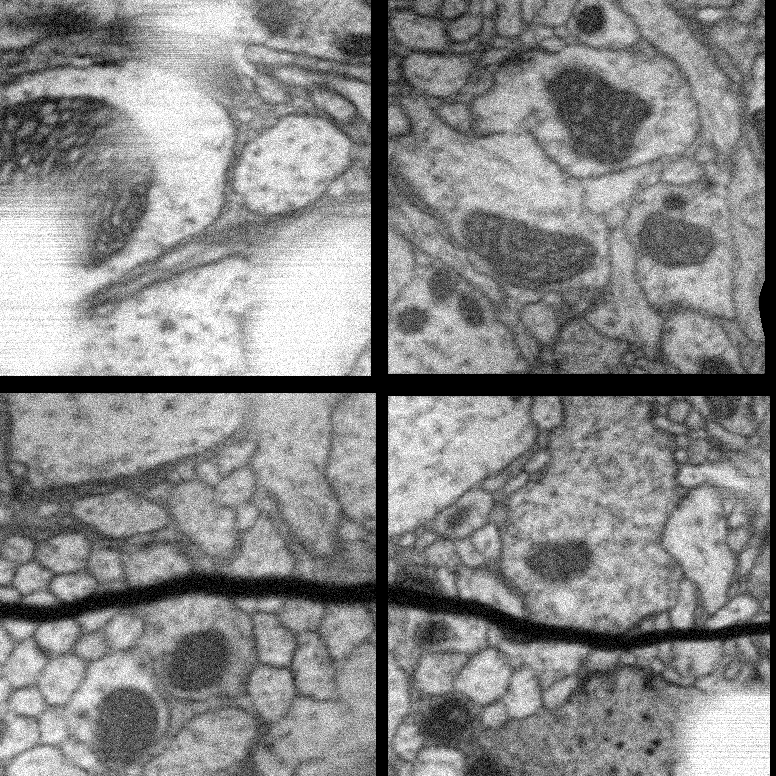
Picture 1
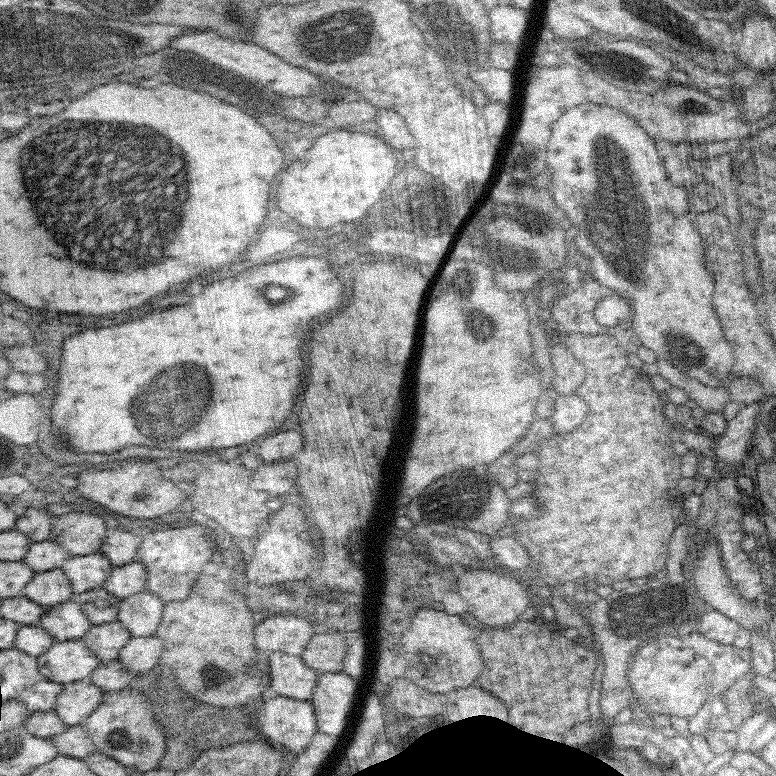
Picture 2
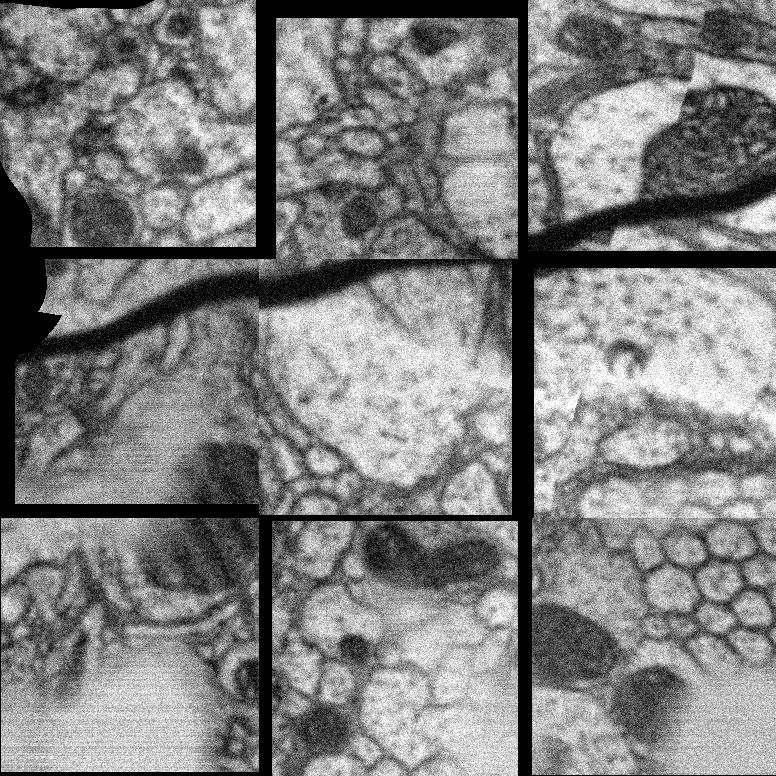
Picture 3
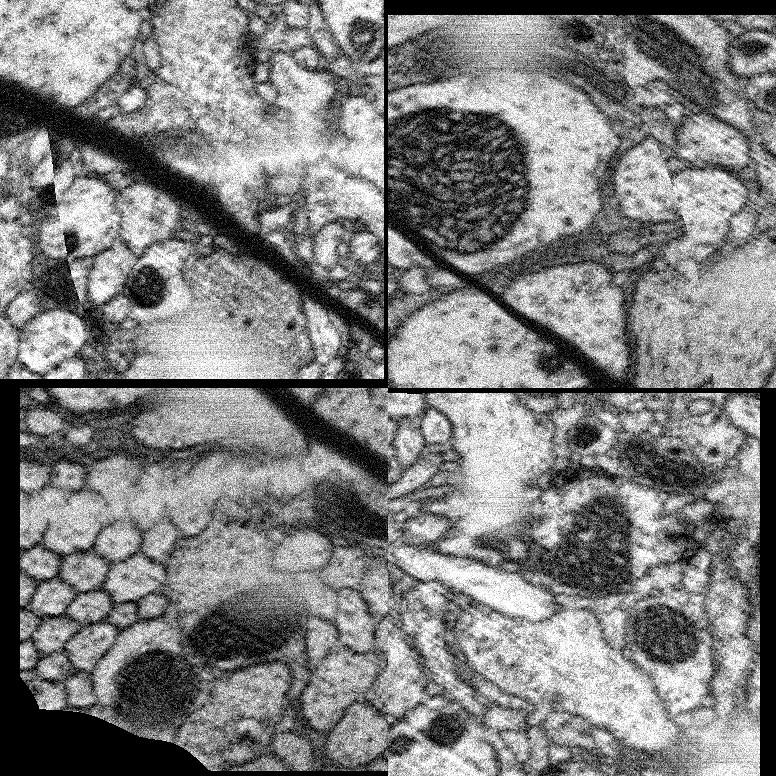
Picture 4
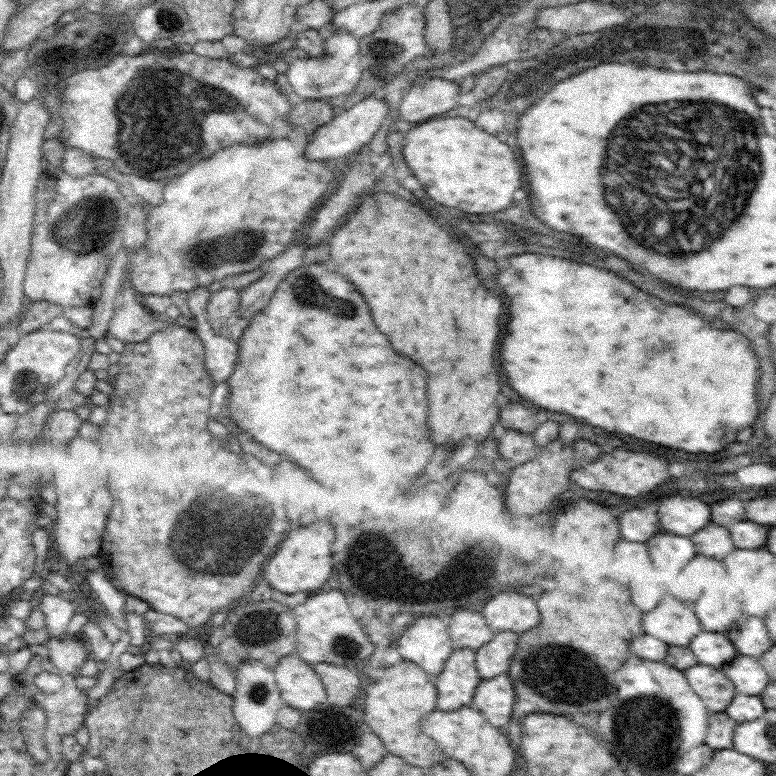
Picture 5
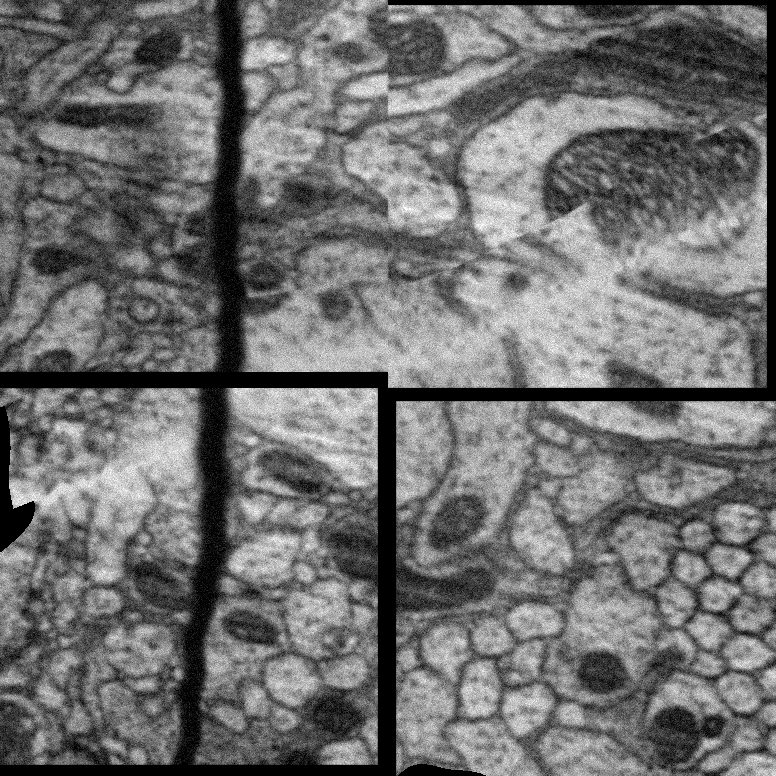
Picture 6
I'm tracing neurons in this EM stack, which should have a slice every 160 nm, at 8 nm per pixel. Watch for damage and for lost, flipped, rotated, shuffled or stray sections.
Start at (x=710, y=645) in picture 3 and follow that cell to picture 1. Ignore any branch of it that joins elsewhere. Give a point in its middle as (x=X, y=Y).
(x=58, y=682)

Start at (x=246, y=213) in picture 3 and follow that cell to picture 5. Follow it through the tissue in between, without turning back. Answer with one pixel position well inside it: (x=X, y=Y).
(x=347, y=133)

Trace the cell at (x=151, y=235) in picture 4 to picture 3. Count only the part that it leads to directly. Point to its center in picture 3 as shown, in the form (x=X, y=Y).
(x=277, y=618)

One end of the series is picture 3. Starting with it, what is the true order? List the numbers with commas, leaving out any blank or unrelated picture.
3, 4, 5, 1, 6, 2

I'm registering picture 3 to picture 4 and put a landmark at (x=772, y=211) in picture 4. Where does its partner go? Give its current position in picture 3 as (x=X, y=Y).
(x=406, y=215)

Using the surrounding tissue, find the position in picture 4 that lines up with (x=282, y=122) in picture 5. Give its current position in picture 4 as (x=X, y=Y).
(x=476, y=546)

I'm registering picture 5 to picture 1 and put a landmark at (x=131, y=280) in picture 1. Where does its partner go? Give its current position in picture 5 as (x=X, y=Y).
(x=614, y=273)

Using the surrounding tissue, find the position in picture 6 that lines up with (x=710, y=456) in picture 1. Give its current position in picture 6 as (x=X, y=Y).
(x=84, y=428)

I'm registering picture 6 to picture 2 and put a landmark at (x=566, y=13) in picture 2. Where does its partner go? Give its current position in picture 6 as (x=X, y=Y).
(x=181, y=19)

